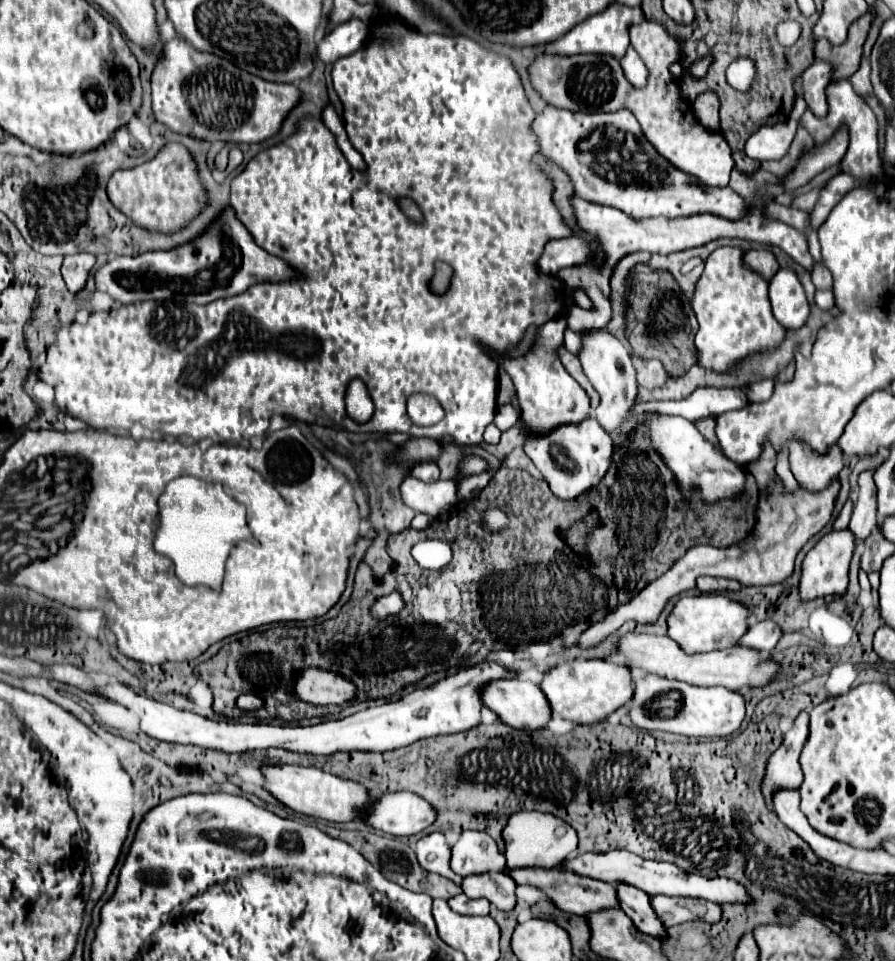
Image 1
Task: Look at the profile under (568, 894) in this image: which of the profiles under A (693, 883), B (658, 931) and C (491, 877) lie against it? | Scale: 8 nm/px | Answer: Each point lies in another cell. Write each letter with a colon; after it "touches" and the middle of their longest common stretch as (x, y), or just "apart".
A: touches (591, 877)
B: touches (617, 896)
C: touches (511, 876)

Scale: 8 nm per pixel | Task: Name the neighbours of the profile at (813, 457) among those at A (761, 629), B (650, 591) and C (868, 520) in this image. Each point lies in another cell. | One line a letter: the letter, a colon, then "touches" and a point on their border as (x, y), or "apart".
A: apart
B: touches (819, 489)
C: apart

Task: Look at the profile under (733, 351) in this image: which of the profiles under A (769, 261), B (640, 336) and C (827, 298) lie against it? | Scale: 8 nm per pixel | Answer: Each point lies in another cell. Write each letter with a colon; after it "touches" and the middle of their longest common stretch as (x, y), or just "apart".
A: touches (751, 270)
B: touches (696, 331)
C: apart

